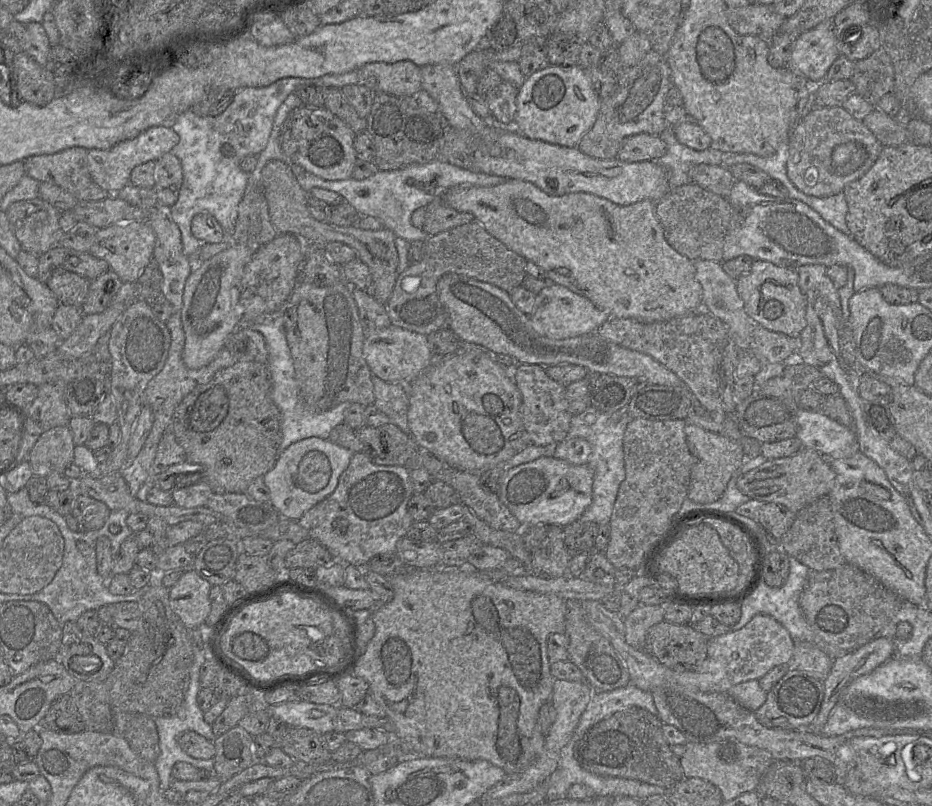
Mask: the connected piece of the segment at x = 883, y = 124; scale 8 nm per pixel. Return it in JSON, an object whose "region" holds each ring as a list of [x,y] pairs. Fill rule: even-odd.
{"region":[[[877,108],[869,113],[862,122],[883,147],[911,143],[907,128],[900,126],[893,118]]]}

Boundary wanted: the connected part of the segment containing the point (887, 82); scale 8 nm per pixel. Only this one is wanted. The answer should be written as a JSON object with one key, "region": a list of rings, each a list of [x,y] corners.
{"region":[[[882,45],[867,58],[854,62],[850,80],[855,86],[855,93],[875,107],[884,95],[892,93],[894,87],[894,67],[889,54]]]}

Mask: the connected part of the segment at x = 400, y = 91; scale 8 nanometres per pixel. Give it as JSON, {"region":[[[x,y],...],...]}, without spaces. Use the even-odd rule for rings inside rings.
{"region":[[[412,61],[368,63],[358,73],[360,83],[373,92],[408,97],[422,89],[421,67]]]}

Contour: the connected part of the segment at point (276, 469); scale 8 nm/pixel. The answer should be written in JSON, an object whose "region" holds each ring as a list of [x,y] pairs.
{"region":[[[318,437],[291,444],[280,453],[274,467],[263,476],[269,490],[269,502],[281,517],[298,521],[304,513],[334,492],[353,454],[329,439]]]}

